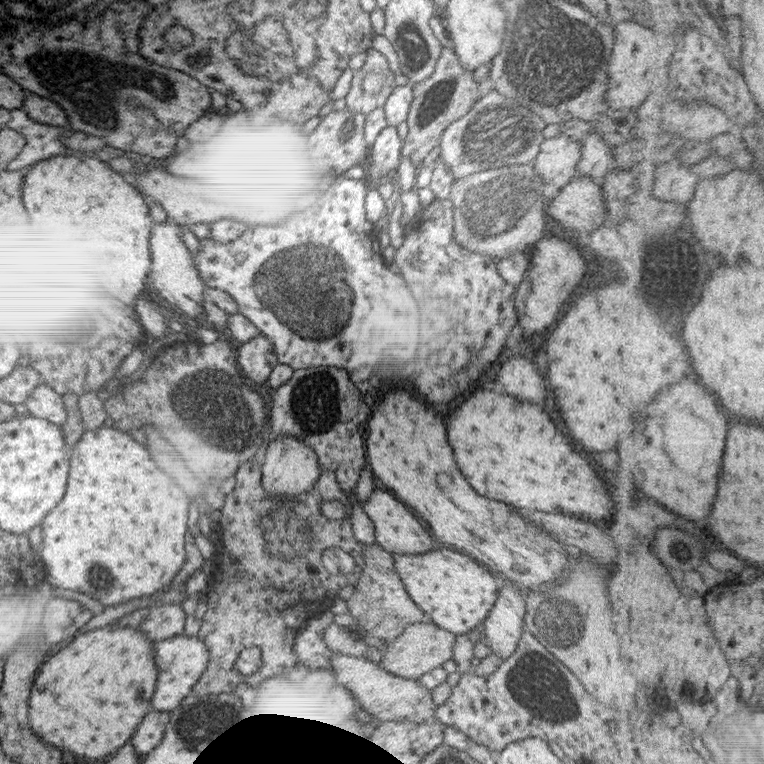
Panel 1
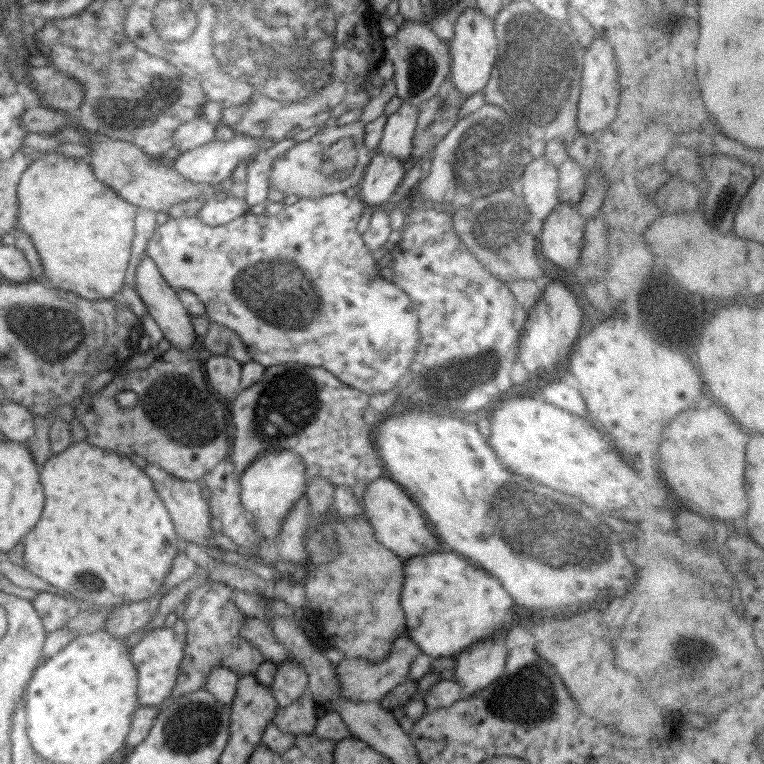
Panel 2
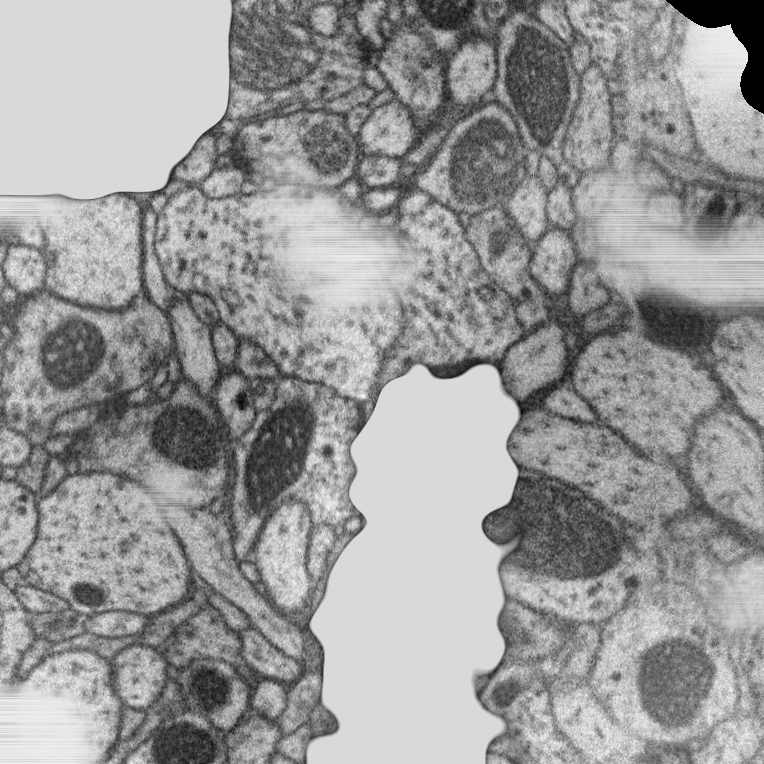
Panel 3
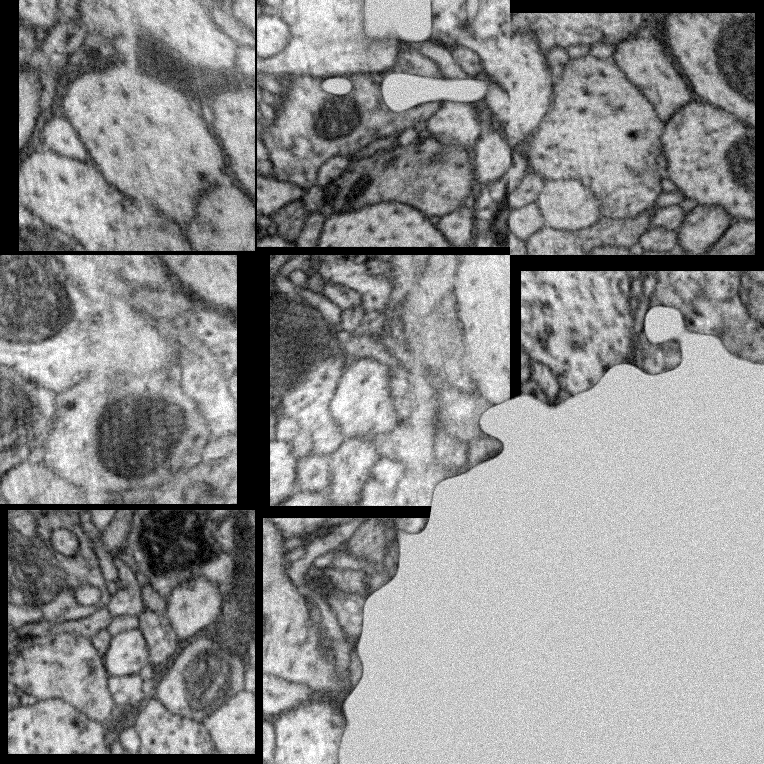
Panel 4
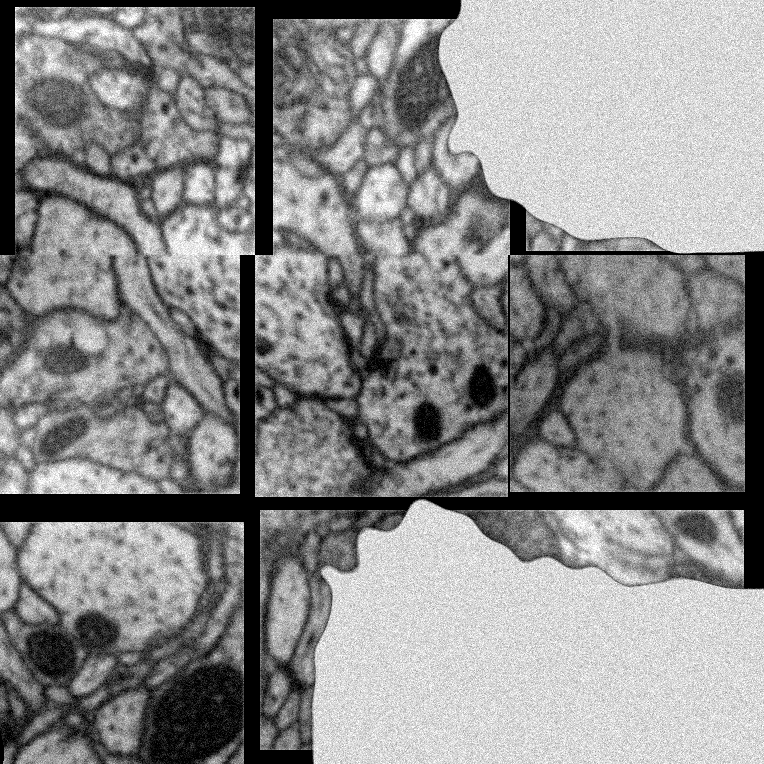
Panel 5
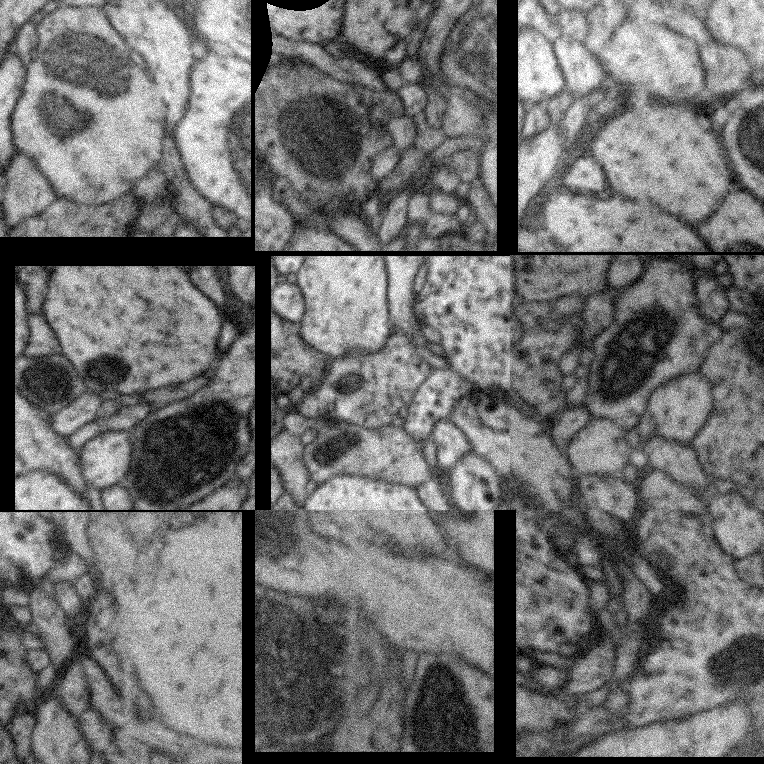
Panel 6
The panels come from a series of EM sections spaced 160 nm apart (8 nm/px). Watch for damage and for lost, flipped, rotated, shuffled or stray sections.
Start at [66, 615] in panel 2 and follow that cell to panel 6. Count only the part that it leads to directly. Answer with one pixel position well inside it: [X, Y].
[40, 343]

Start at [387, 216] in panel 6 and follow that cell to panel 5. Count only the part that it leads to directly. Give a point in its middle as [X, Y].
[167, 190]

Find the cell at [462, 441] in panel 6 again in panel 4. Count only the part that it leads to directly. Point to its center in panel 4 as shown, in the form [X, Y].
[454, 123]

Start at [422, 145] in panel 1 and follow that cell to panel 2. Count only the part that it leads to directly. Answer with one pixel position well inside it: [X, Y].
[435, 118]

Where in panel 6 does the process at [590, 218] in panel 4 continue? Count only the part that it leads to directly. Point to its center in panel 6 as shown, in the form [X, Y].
[27, 193]

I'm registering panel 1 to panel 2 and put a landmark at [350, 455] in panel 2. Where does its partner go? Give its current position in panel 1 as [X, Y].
[349, 471]

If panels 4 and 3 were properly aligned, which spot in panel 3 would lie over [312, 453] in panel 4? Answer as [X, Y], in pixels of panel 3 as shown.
[542, 208]

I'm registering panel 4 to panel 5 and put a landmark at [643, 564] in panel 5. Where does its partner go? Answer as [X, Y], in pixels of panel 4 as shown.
[151, 313]

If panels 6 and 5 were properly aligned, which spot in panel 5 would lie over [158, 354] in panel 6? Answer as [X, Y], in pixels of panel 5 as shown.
[146, 611]

